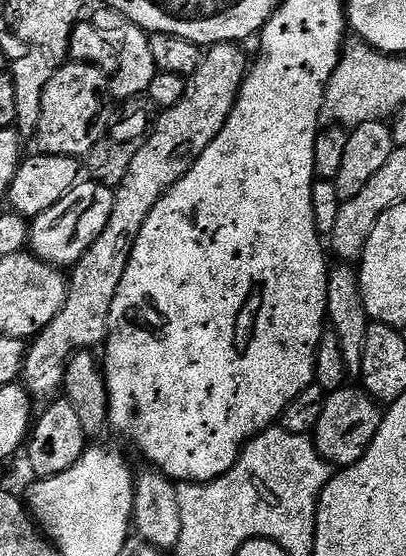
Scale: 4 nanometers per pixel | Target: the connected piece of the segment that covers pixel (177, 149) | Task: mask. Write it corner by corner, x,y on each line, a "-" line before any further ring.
214,43
202,54
201,64
195,74
188,76
182,99
171,108
160,112
158,119
142,143
139,153
135,153
135,161
131,161
131,169
127,169
127,177
116,187
113,193
111,217
107,217
107,229
95,237
95,241
83,253
83,257
71,268
68,276
69,292
65,304
59,313
38,335
33,336
25,353
25,364
21,366
20,378
23,386
34,400
49,401
62,390
65,381
65,365
77,351
97,349
104,344
109,333
111,317
111,301
115,301
115,293
119,293
119,281
123,281
123,273
127,269
127,261
131,257
131,249
135,245
137,235
143,229
151,209
162,197
173,190
174,185
195,165
195,161
215,141
215,137
223,129
227,117
241,92
241,82
247,74
247,62
242,48
235,43

